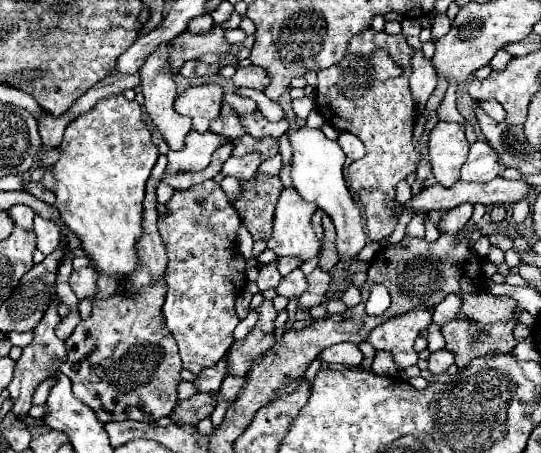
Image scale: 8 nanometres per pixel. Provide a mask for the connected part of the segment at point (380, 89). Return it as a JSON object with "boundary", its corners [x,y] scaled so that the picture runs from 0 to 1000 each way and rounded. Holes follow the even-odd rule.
{"boundary":[[[675,64],[660,73],[645,99],[641,121],[608,152],[590,152],[590,188],[582,196],[582,232],[597,254],[601,272],[623,289],[645,289],[660,298],[678,338],[671,351],[645,364],[645,400],[652,422],[664,435],[664,448],[675,466],[675,506],[686,532],[704,532],[719,523],[734,497],[730,461],[719,461],[719,448],[730,439],[730,408],[752,386],[771,377],[771,333],[763,320],[763,280],[771,263],[771,232],[756,196],[760,170],[760,130],[767,108],[749,91],[745,77],[715,77],[693,64]],[[712,108],[730,143],[745,152],[741,170],[693,179],[678,166],[678,130],[689,113]]]}

